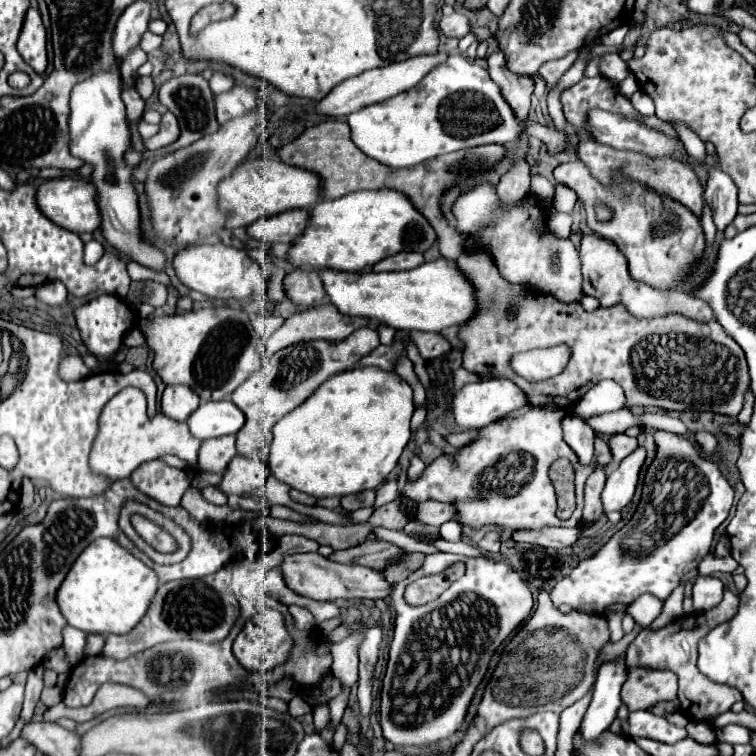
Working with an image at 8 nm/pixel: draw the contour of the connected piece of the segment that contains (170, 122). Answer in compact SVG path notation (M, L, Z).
M166 111L166 113L162 115L162 121L160 121L160 131L158 131L154 137L146 139L146 141L144 141L144 147L146 147L146 149L166 147L166 145L174 143L174 141L178 139L178 135L180 135L178 121L176 121L176 117L174 117L170 111Z

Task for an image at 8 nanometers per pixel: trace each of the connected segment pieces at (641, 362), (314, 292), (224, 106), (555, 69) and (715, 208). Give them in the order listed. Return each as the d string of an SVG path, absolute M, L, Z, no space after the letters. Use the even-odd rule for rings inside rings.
M464 251L456 259L456 265L472 283L476 297L474 317L464 327L460 325L458 331L458 339L464 343L464 369L476 375L490 373L514 381L534 407L544 407L546 399L552 397L558 407L566 409L582 397L586 387L602 379L612 379L624 389L626 409L638 405L666 411L710 411L728 417L738 417L742 411L750 387L746 355L716 319L698 323L680 313L636 319L622 305L598 307L588 313L580 303L562 303L552 295L506 283L484 251ZM562 343L572 349L572 355L564 371L556 377L528 381L510 367L512 357L520 351L546 349Z
M298 269L286 275L284 291L294 305L320 305L326 301L326 291L322 287L322 279L312 269Z
M234 87L232 91L228 91L228 93L222 93L222 95L216 95L216 115L218 115L218 123L220 125L224 125L226 121L230 121L230 119L234 119L234 117L240 117L240 115L244 115L244 113L248 113L250 109L254 109L252 111L256 111L258 109L258 99L264 99L264 101L268 101L268 109L266 109L266 113L264 113L264 119L266 119L266 125L264 125L264 130L268 129L271 125L271 122L267 118L267 113L269 111L270 100L268 97L260 98L257 94L257 101L254 99L254 93L250 93L248 89L244 89L244 87Z
M572 53L572 55L566 55L564 59L556 59L556 61L552 61L552 63L544 63L542 67L540 67L540 77L546 81L546 89L548 91L552 91L554 87L556 87L556 83L560 81L560 77L570 69L570 65L576 61L576 57L578 57L578 53Z
M708 169L708 181L706 181L706 193L704 199L712 209L712 219L718 231L724 231L736 217L738 207L738 189L730 175L726 175L720 169Z

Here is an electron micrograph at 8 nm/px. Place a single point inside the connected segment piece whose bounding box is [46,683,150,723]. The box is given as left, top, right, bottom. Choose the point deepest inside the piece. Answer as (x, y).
(109, 696)

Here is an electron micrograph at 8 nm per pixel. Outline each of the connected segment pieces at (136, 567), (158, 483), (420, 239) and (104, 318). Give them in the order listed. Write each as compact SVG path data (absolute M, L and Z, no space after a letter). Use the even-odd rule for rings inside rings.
M114 539L92 541L70 567L56 601L66 621L86 633L128 633L146 615L158 589L158 575Z
M162 461L142 463L140 469L134 471L132 481L148 497L164 505L178 505L184 491L190 487L190 479L184 471L168 467Z
M356 191L334 201L320 201L310 209L310 213L310 225L306 227L304 235L290 247L290 261L294 265L310 263L316 271L322 267L362 271L364 267L372 267L380 259L400 251L426 253L432 245L438 243L438 235L430 221L400 191Z
M100 295L100 297L92 299L88 305L78 307L74 311L74 315L76 315L76 323L78 323L78 329L80 329L80 335L86 343L86 347L90 349L92 355L96 355L98 359L104 359L104 361L108 361L120 349L124 335L136 325L134 311L118 295Z

